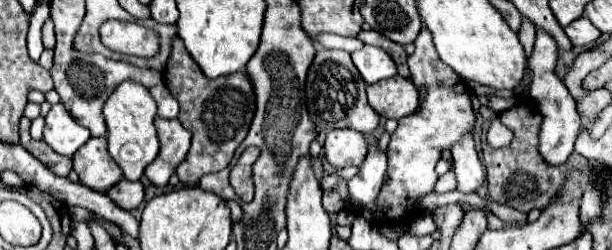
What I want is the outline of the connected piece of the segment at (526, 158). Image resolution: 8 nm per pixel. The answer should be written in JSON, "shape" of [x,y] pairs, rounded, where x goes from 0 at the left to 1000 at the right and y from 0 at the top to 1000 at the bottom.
{"shape":[[[871,400],[851,408],[842,432],[832,432],[815,456],[815,480],[842,536],[838,568],[825,592],[789,592],[789,648],[796,672],[796,752],[799,752],[799,792],[812,816],[828,816],[842,840],[864,848],[871,832],[891,832],[913,768],[923,704],[930,680],[943,672],[956,704],[966,696],[966,648],[959,648],[949,616],[933,616],[926,664],[894,664],[877,608],[877,536],[884,504],[884,456],[874,424]]]}

